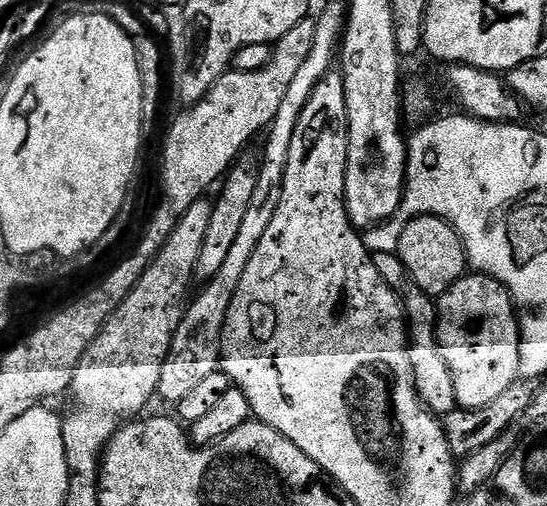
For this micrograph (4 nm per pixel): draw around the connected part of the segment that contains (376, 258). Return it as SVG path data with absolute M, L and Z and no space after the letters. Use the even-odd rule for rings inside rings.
M396 253L373 255L373 264L375 269L379 269L385 284L396 291L403 300L409 332L411 369L421 402L434 415L447 417L453 411L458 410L458 405L455 397L455 381L451 381L451 369L447 369L447 361L441 356L441 346L437 343L437 309L434 300L425 295L423 289L419 289L419 285L413 283L413 279L407 273L403 261Z

